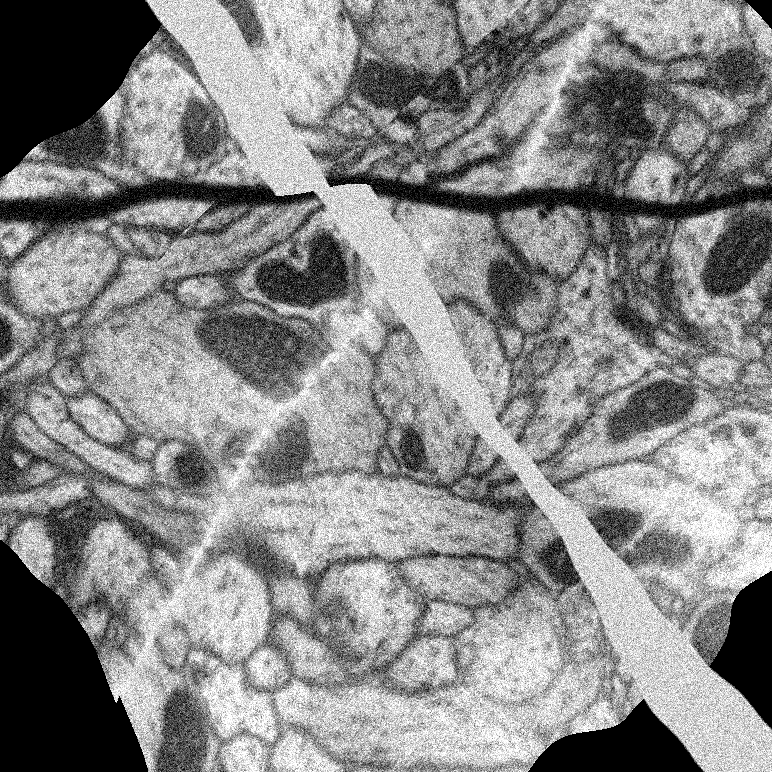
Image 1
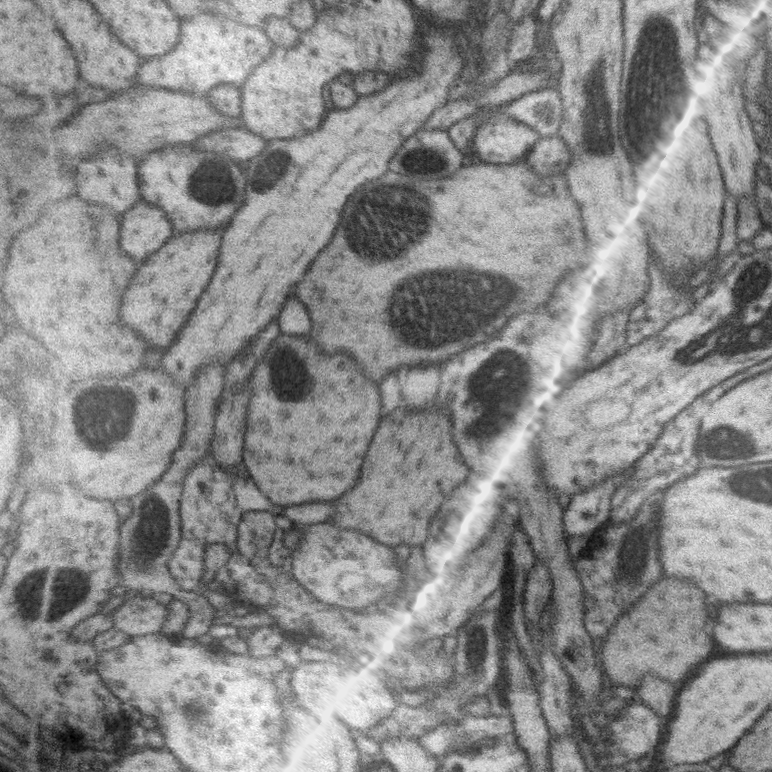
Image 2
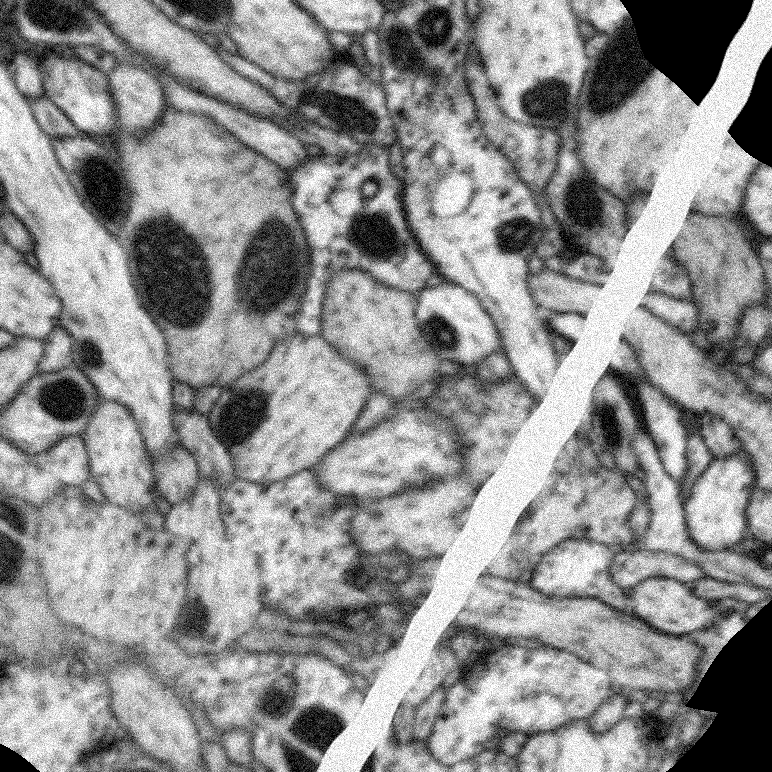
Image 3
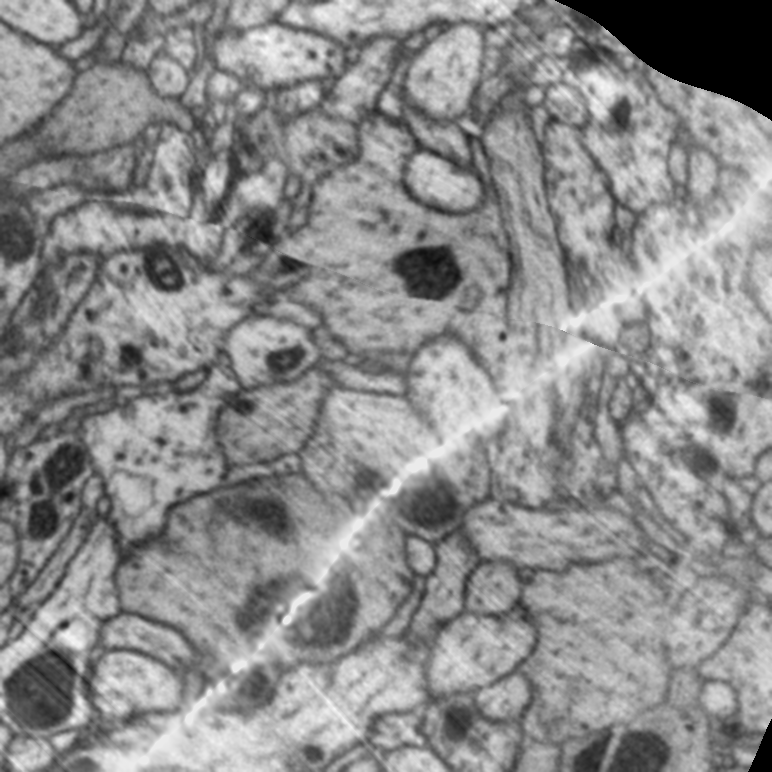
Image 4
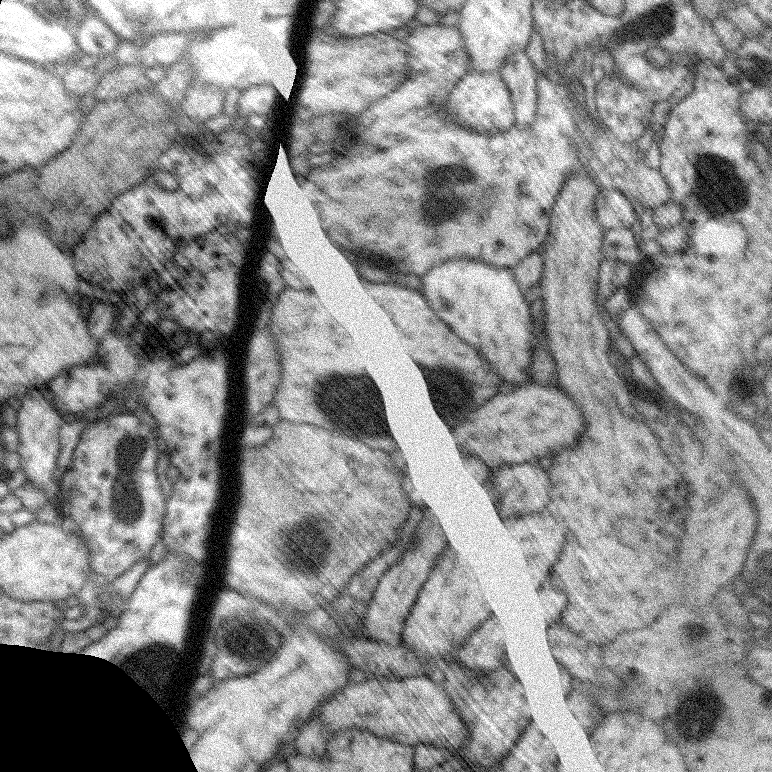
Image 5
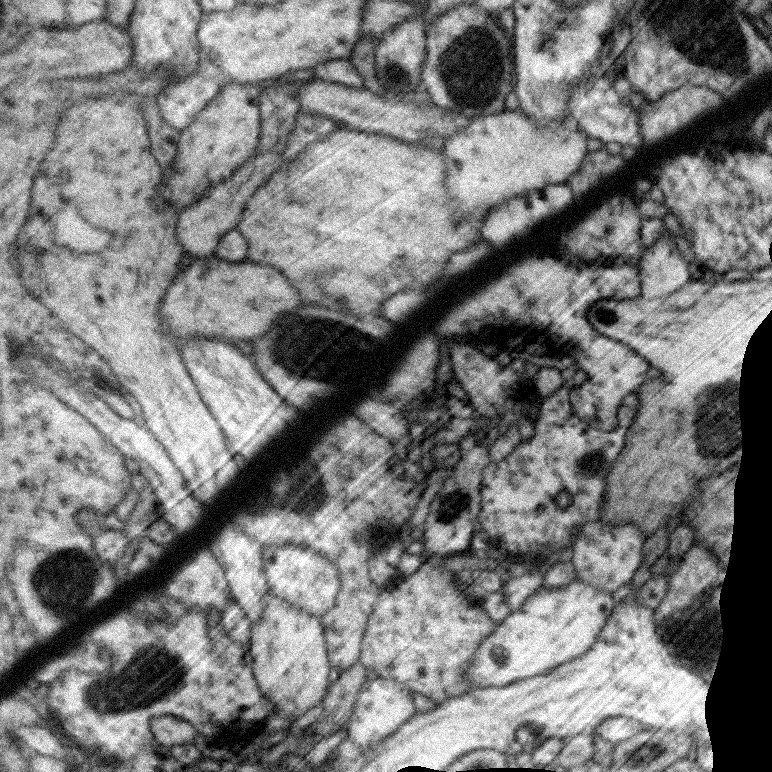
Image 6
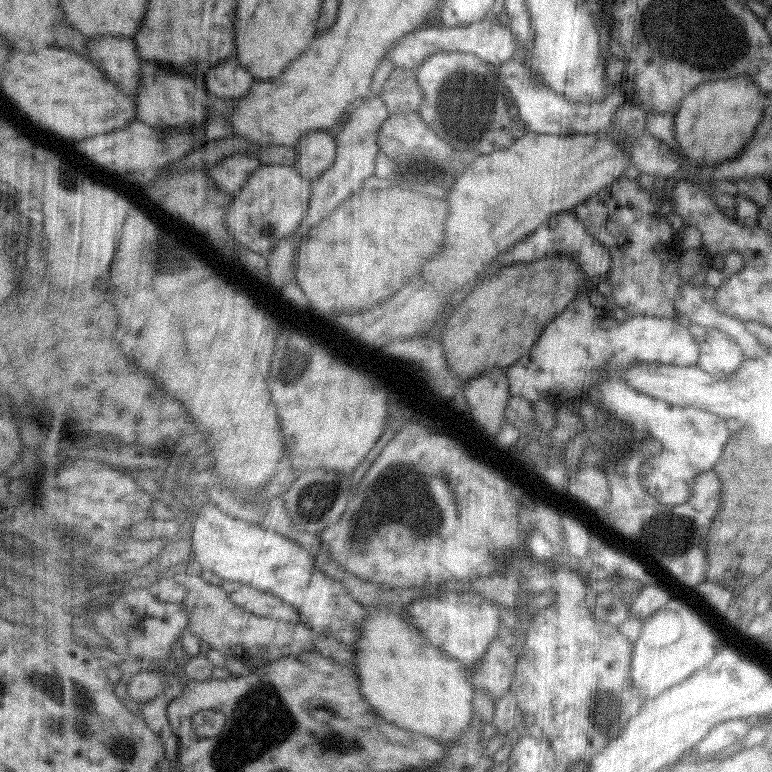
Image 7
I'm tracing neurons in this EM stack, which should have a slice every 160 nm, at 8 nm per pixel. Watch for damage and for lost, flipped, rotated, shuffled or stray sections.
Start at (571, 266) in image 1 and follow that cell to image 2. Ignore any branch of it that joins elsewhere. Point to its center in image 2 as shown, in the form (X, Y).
(342, 568)

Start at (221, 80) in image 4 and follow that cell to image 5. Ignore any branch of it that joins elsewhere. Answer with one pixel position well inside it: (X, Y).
(258, 99)

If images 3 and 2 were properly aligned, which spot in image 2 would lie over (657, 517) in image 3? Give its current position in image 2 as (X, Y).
(462, 723)

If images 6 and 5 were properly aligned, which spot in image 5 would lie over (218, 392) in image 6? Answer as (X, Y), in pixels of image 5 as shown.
(523, 359)

